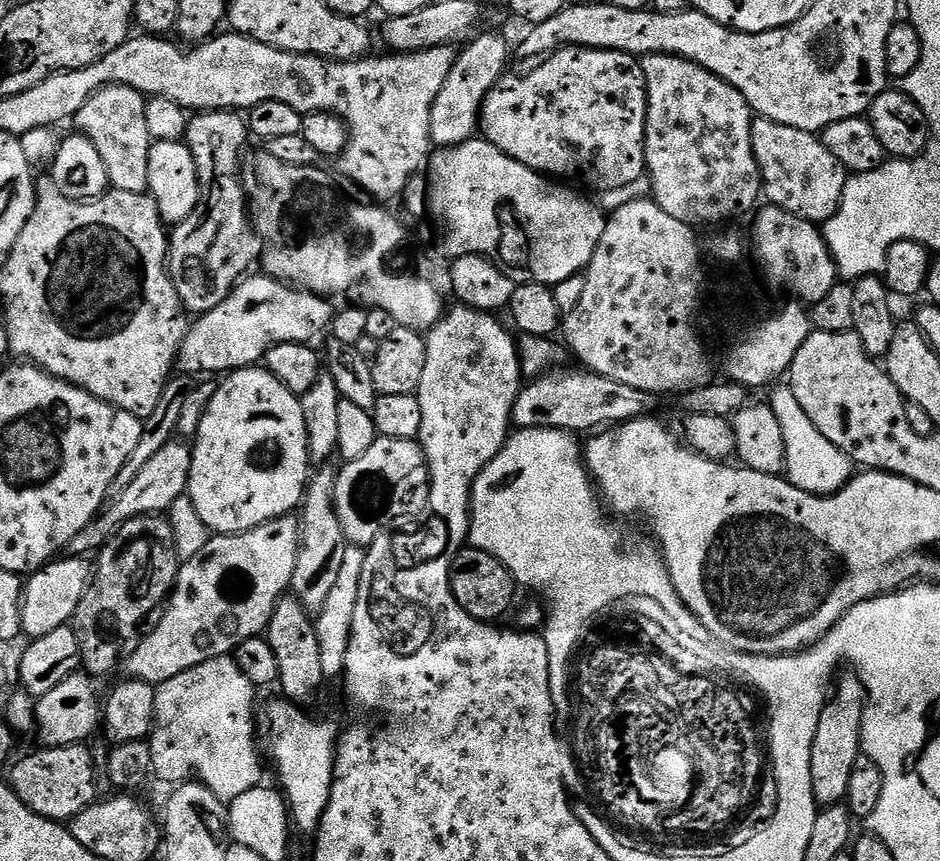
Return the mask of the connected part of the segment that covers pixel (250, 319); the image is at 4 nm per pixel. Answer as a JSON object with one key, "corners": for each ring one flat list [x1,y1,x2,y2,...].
{"corners":[[248,274,232,289,232,292,214,310,197,315,191,321,186,338,180,347,178,368,181,373,193,378,200,378,203,372,220,372,227,374,237,372,240,368,251,368,259,365,264,356,274,346,282,346,282,342,298,342,307,344,315,341,319,332,327,333,332,326,334,308,322,296,315,296,313,292,305,292,302,288,293,288,290,284,283,284,272,276]]}

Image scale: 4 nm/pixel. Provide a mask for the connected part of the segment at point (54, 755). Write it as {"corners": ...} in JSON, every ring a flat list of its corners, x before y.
{"corners":[[71,744,61,748,41,747,39,751,22,757,20,761,17,759,10,768,10,787,31,812,47,820,67,822,86,810,86,806,97,803,98,777,91,747]]}

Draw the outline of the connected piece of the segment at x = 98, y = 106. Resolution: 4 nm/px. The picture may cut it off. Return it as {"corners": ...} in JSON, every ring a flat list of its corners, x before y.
{"corners":[[111,84,98,90,74,117,75,131,94,142,106,166,109,185,117,192,148,192,150,182,150,150,153,138,146,126,148,100,138,90]]}

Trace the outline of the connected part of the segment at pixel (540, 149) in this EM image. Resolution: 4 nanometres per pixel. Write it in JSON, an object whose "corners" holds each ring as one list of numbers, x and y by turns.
{"corners":[[560,48,539,61,540,68,532,68,525,76,512,76,506,74,490,89,480,107,479,131,483,139,488,140,502,154,522,162,522,166,530,166,536,172,544,173,548,178,564,180,577,180,588,188,593,188,597,194,610,190,618,190,622,186,630,186,635,180,645,175,644,166,644,131,646,130,646,110,648,109,648,95,646,94,646,80,642,74,640,60,630,54,622,54,614,50,598,50,597,48]]}

